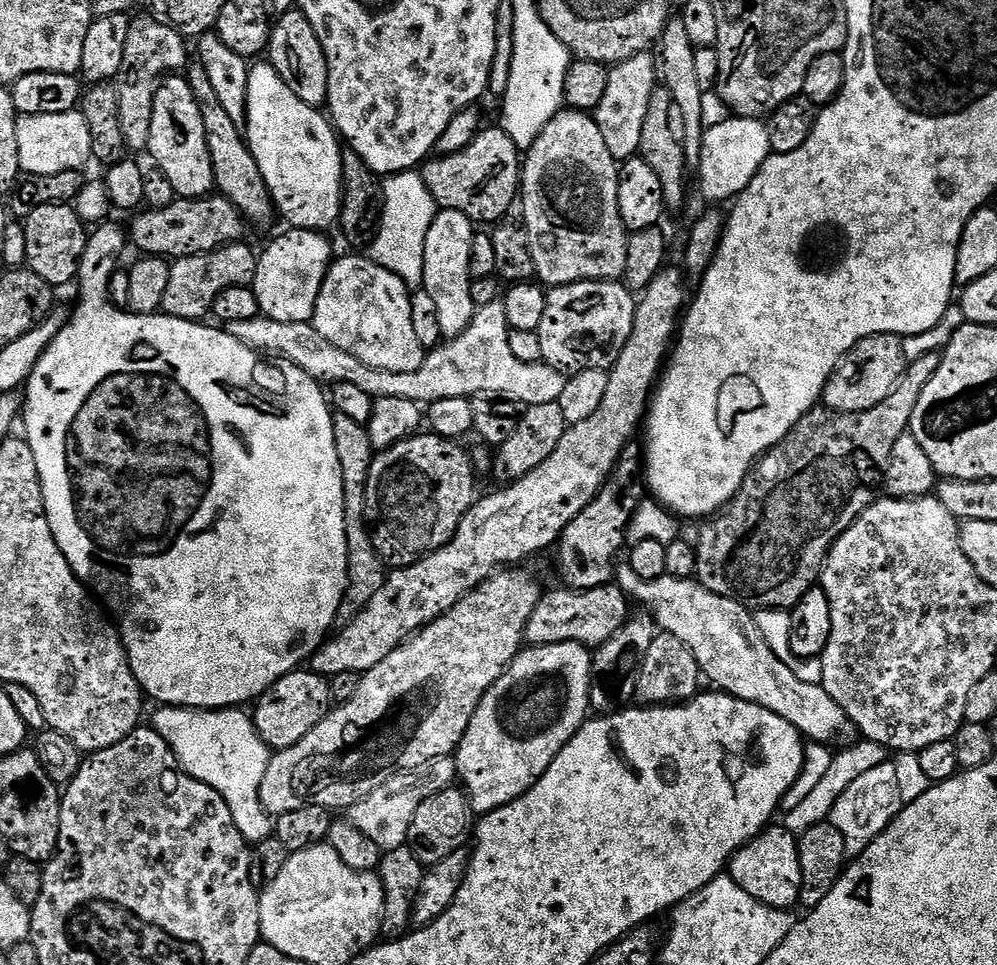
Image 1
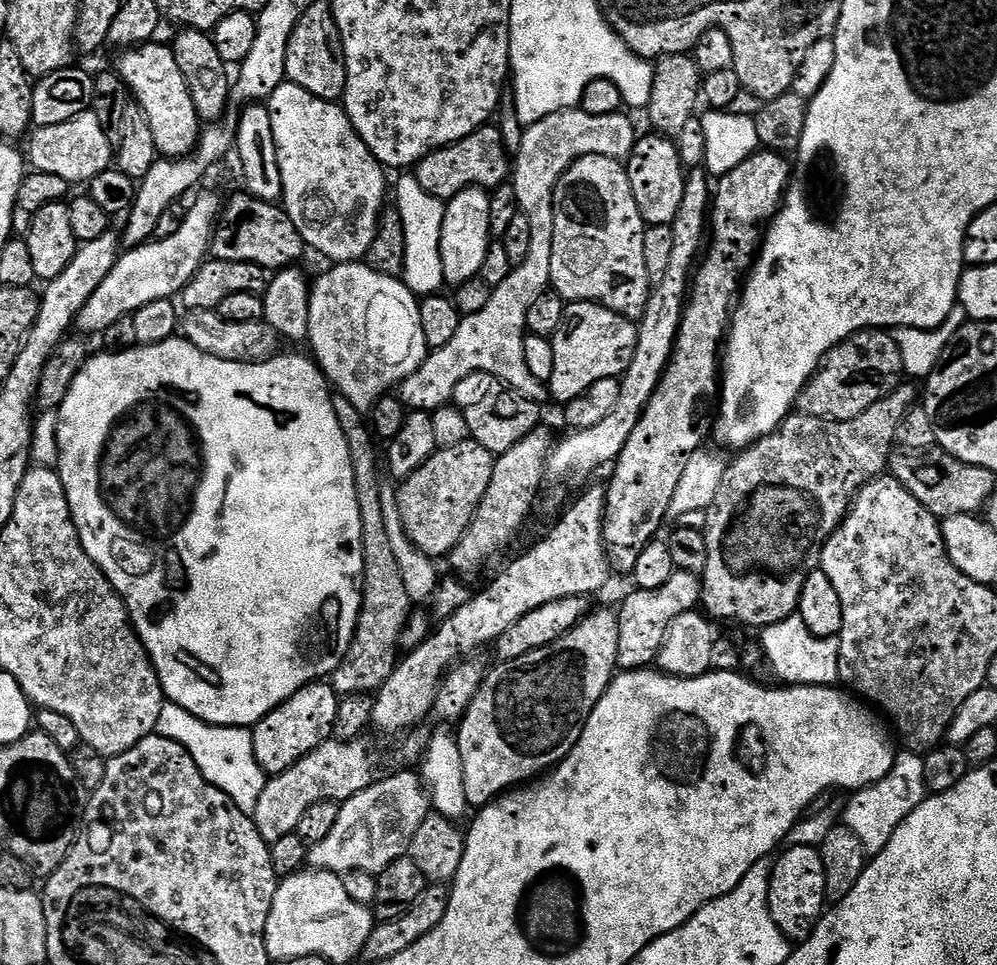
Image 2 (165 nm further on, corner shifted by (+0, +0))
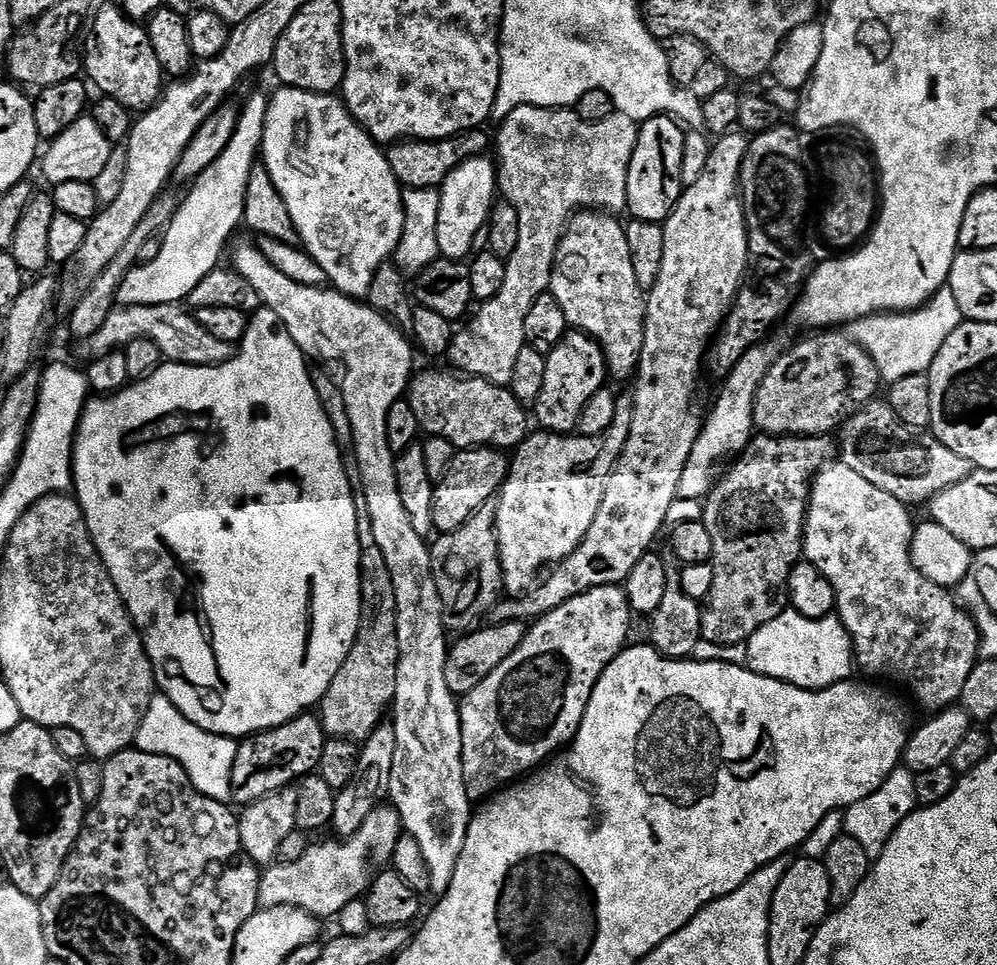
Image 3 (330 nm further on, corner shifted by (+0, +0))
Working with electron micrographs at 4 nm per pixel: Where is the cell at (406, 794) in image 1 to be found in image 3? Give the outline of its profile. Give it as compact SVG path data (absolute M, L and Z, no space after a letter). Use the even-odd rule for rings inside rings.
M385 802L373 810L358 826L353 836L331 838L321 844L309 843L306 854L298 862L275 863L263 869L260 877L260 902L263 907L294 906L306 910L311 916L339 917L342 906L358 900L367 892L373 875L372 856L384 862L391 861L392 851L402 834L398 810Z

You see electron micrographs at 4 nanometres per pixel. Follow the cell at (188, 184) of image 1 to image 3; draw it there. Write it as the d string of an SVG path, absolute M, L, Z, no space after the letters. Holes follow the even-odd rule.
M101 3L90 21L88 41L83 41L84 66L87 79L101 88L104 96L113 96L130 110L147 110L160 98L166 84L158 54L150 46L148 29L143 23L128 19L119 3Z

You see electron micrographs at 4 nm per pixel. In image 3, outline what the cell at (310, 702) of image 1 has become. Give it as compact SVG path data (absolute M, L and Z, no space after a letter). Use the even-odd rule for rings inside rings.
M316 714L296 716L282 726L241 739L234 758L231 803L253 804L313 775L319 769L325 739L324 727Z

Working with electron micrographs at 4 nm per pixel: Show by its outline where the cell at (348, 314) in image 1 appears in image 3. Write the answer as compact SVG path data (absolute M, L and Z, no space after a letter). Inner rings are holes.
M244 244L236 252L236 261L234 267L238 274L242 274L242 278L246 278L246 282L250 282L250 286L254 286L254 290L258 290L258 298L261 305L268 312L276 318L277 321L288 331L288 336L294 338L297 349L303 352L309 361L312 360L329 360L332 364L340 364L340 368L344 373L338 376L338 383L342 390L342 396L345 398L346 413L350 418L350 426L353 430L353 446L358 460L358 474L360 480L358 488L362 491L362 498L366 502L366 507L370 509L370 522L374 526L374 542L378 542L378 547L382 549L382 558L386 558L386 566L390 566L390 578L394 578L394 598L396 599L396 633L398 634L398 654L400 661L398 662L398 682L396 683L396 698L392 702L390 709L391 717L390 723L394 734L396 735L396 745L394 746L394 770L390 773L390 790L388 791L388 800L392 807L398 810L400 815L400 823L403 831L407 835L414 838L414 842L418 842L418 846L422 850L422 858L426 858L426 866L430 866L430 886L432 887L431 895L439 898L443 896L445 890L450 886L450 878L454 878L454 866L458 866L458 858L462 854L462 846L466 842L466 834L468 833L468 824L471 822L474 815L473 801L468 799L466 794L466 782L464 781L464 771L462 770L462 726L460 725L460 705L457 697L452 695L452 691L446 686L446 658L448 657L448 650L450 647L450 636L444 627L440 614L440 603L438 602L438 592L434 586L434 574L432 573L432 550L429 541L423 536L419 536L414 530L414 526L410 526L410 518L406 514L406 510L402 506L402 497L398 494L398 477L394 474L394 466L396 465L397 453L390 450L390 442L386 442L386 414L390 414L390 406L394 406L396 400L401 399L407 393L409 383L414 375L414 367L412 368L412 352L414 353L413 345L410 343L409 337L392 321L387 320L381 312L376 312L372 305L367 302L361 302L359 299L351 296L343 296L342 293L337 292L331 286L322 288L311 288L310 286L302 286L298 282L294 282L290 278L286 278L286 274L282 274L282 270L278 270L274 266L270 266L270 262L260 252L259 247Z

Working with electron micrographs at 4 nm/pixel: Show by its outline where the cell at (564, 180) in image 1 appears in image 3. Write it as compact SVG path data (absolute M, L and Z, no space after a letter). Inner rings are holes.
M581 210L576 213L568 222L568 227L564 230L564 237L560 240L560 245L556 251L556 261L552 267L552 283L550 291L554 298L558 298L558 306L562 306L562 314L566 314L569 325L573 329L584 332L591 336L593 340L600 343L600 348L604 352L604 357L608 363L609 377L614 381L628 380L631 381L636 375L636 367L642 354L642 342L644 341L644 313L646 311L646 293L638 286L638 278L634 278L634 262L630 262L630 245L626 242L624 233L624 224L621 223L615 215L607 212L597 212L595 210Z

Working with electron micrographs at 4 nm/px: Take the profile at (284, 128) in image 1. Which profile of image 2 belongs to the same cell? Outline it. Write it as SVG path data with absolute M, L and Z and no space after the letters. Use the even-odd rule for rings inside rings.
M283 83L268 97L266 107L270 126L274 128L274 146L282 174L282 207L299 226L300 235L309 249L317 248L328 262L351 264L365 259L376 240L376 229L381 223L380 207L384 204L384 175L386 169L362 142L350 118L339 103L314 98L297 84Z

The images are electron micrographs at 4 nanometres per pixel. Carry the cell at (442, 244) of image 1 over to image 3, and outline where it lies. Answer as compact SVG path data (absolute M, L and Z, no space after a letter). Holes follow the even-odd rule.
M475 156L473 160L462 162L438 189L438 250L443 259L467 261L473 255L473 239L477 231L488 223L492 205L498 196L498 168L489 160Z

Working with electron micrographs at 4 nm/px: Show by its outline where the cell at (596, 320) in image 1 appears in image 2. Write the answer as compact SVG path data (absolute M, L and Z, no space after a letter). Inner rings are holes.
M589 300L565 303L562 322L558 322L558 330L550 337L554 350L554 374L546 381L547 391L557 400L557 405L569 404L590 386L594 386L594 382L602 382L602 378L623 376L630 366L630 358L634 358L634 346L638 346L636 329L637 325L633 321L601 304Z

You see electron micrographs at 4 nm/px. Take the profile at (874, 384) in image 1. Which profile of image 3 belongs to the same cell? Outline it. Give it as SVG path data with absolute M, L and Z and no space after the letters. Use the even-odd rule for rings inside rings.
M820 330L809 336L812 337L809 340L798 341L789 352L781 351L777 355L774 366L770 366L766 378L762 378L762 386L758 386L758 394L754 398L754 422L761 433L770 436L826 436L835 433L843 425L844 421L849 416L853 416L859 408L863 408L864 405L871 404L873 400L877 399L879 392L876 391L880 387L882 388L880 371L878 366L874 366L874 362L866 354L866 350L862 350L862 346L858 346L858 342L854 342L851 336L840 330Z

